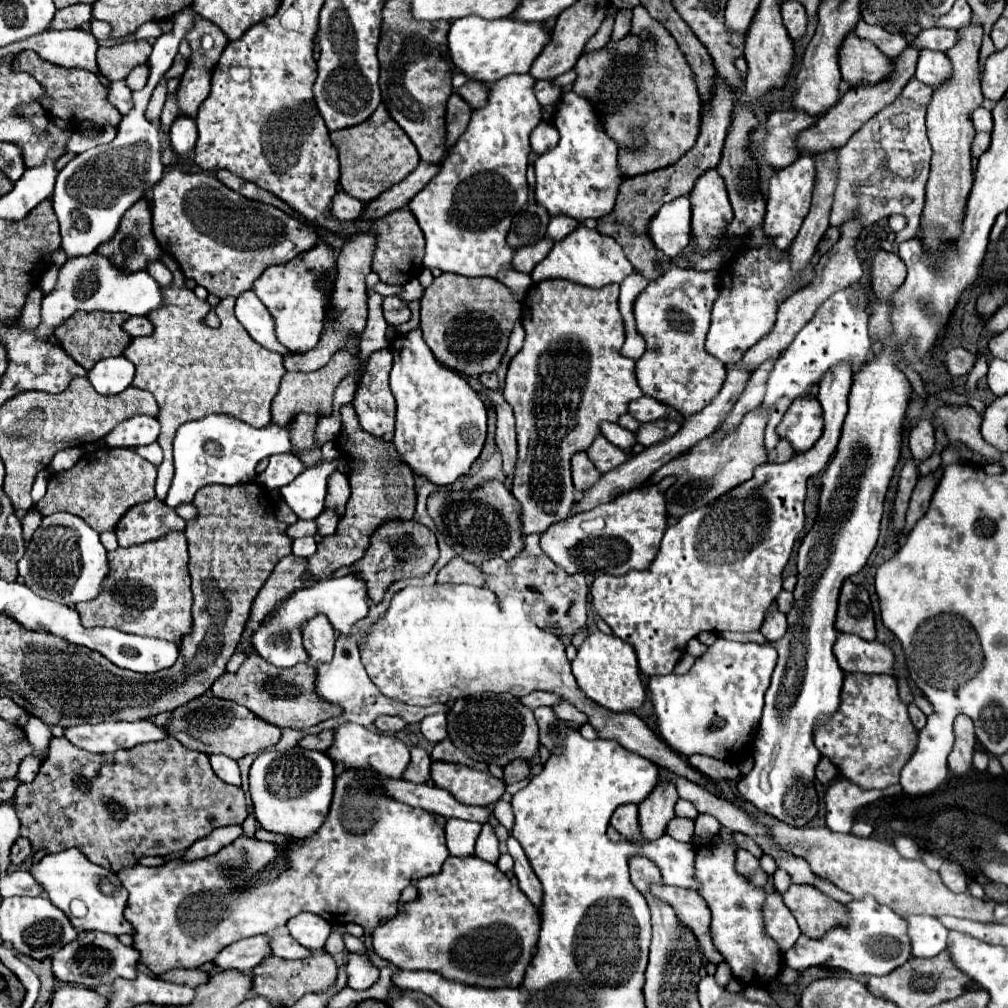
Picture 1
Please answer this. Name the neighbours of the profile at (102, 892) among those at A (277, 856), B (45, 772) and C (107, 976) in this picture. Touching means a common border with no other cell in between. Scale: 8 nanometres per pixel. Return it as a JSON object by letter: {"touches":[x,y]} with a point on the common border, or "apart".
{"A":{"touches":[126,904]},"B":{"touches":[85,857]},"C":{"touches":[99,931]}}

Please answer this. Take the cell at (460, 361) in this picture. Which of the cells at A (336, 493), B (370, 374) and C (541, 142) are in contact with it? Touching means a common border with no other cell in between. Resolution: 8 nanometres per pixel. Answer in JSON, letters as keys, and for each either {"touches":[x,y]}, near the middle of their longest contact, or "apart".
{"A":"apart","B":"apart","C":"apart"}

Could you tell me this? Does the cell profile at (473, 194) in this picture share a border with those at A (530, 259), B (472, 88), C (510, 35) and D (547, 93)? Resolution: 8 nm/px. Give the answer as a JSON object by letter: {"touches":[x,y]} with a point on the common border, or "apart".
{"A":{"touches":[515,268]},"B":{"touches":[487,100]},"C":{"touches":[508,75]},"D":{"touches":[535,95]}}

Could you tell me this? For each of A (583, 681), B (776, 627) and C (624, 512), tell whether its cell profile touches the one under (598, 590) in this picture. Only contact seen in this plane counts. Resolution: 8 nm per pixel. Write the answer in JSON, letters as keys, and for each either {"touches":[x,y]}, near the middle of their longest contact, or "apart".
{"A":{"touches":[633,649]},"B":{"touches":[763,620]},"C":{"touches":[633,568]}}

